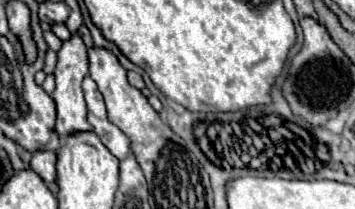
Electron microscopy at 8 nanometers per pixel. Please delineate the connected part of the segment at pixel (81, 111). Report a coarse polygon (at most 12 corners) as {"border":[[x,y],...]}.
{"border":[[72,34],[54,70],[56,132],[66,138],[92,130],[82,78],[88,50]]}

